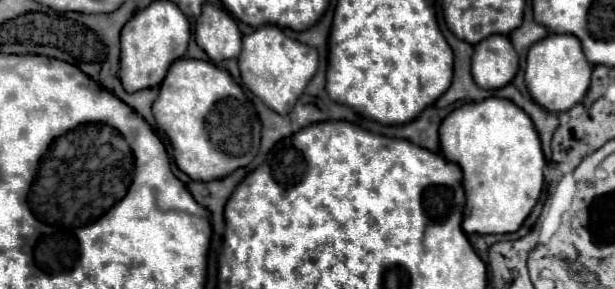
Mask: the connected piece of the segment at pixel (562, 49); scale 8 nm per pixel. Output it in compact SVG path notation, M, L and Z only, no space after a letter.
M549 33L535 45L531 45L527 53L527 69L525 69L525 83L531 93L531 97L547 111L561 113L571 109L575 103L579 103L587 89L591 79L593 65L585 59L583 47L579 45L577 37L571 35L557 35Z

